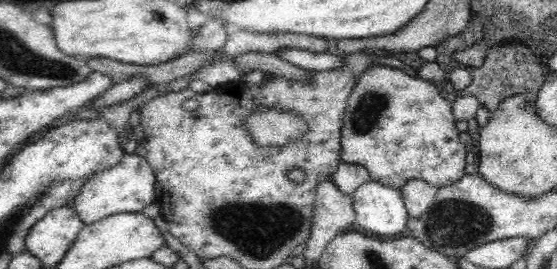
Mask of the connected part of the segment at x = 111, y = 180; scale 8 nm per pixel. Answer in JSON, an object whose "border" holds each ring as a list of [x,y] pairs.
{"border":[[[125,153],[120,164],[104,172],[97,172],[84,183],[73,199],[73,209],[80,217],[83,226],[96,224],[112,214],[139,213],[143,208],[157,201],[152,188],[155,180],[155,174],[144,157],[136,153],[130,155]]]}

